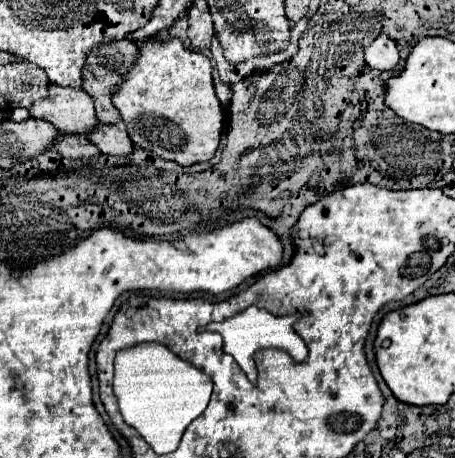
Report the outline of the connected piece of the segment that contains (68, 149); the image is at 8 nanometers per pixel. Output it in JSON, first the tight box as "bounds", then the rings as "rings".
{"bounds":[54,136,98,158],"rings":[[[64,136],[54,144],[54,150],[64,158],[90,158],[98,156],[98,148],[86,136]]]}

